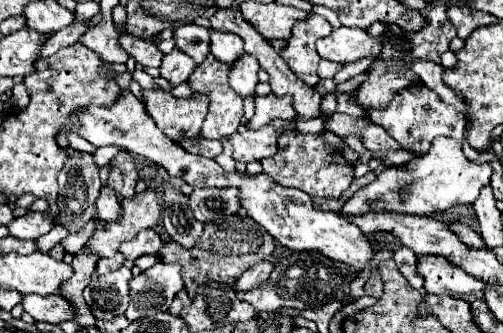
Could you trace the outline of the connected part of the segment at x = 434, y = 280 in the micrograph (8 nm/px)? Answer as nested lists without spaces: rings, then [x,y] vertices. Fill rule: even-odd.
[[[436,255],[418,257],[418,273],[424,277],[424,289],[428,293],[452,295],[468,303],[484,299],[486,283],[472,279],[472,275],[460,271],[460,267],[452,267],[446,259],[436,259]]]

